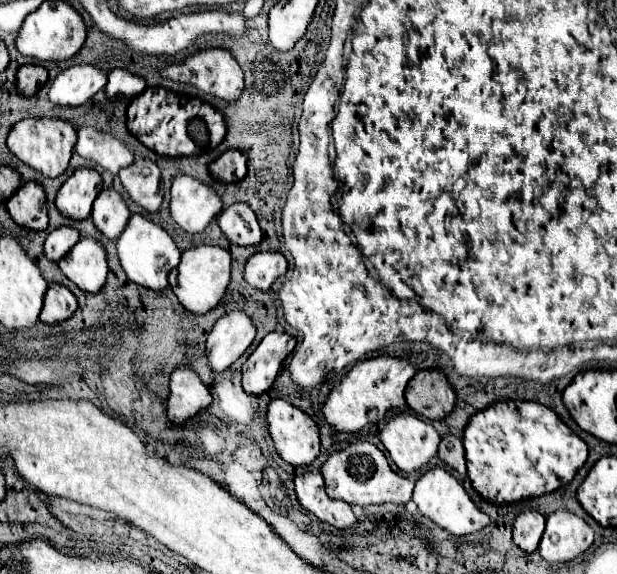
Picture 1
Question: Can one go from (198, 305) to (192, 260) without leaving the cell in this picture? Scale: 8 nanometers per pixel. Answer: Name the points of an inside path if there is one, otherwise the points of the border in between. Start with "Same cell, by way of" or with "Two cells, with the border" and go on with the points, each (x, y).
Same cell, by way of (195, 283)

